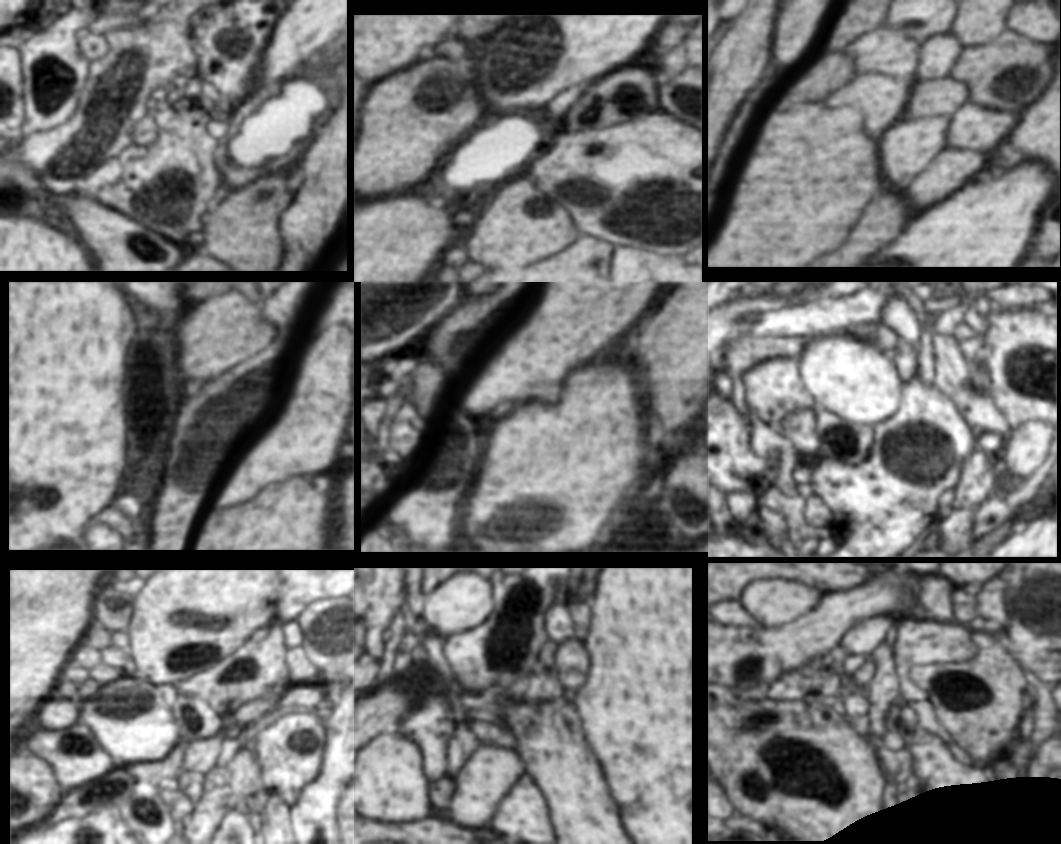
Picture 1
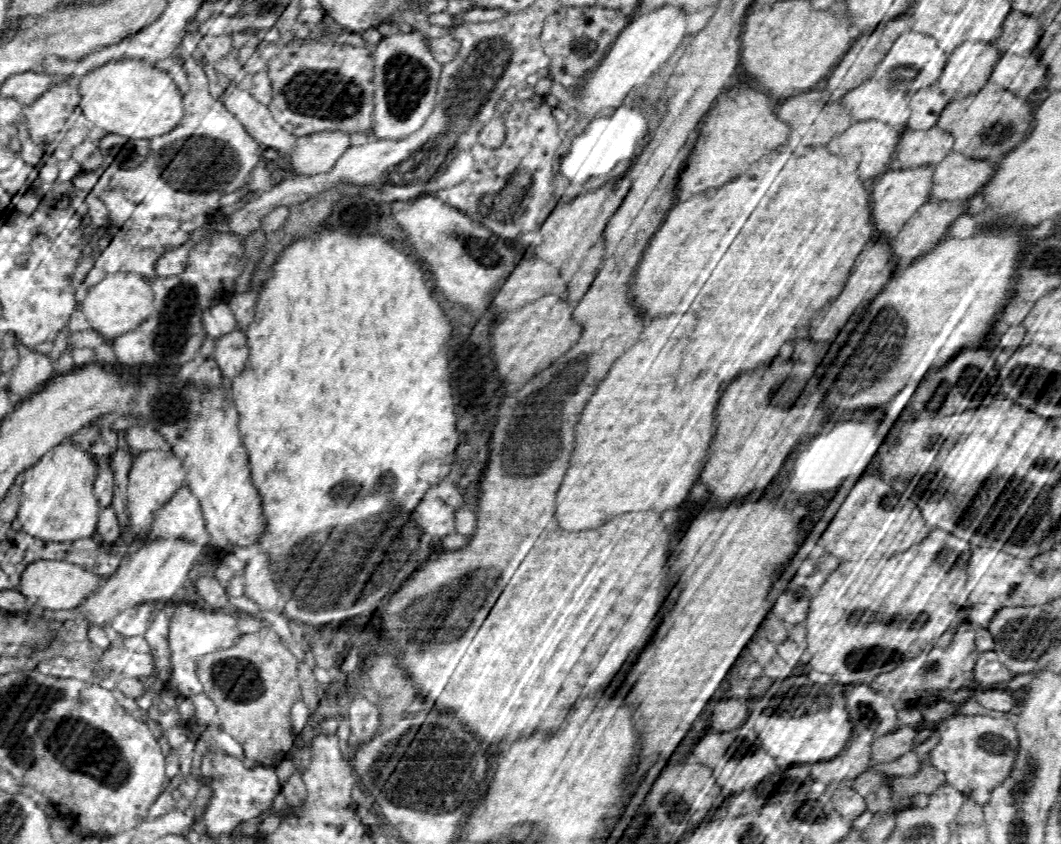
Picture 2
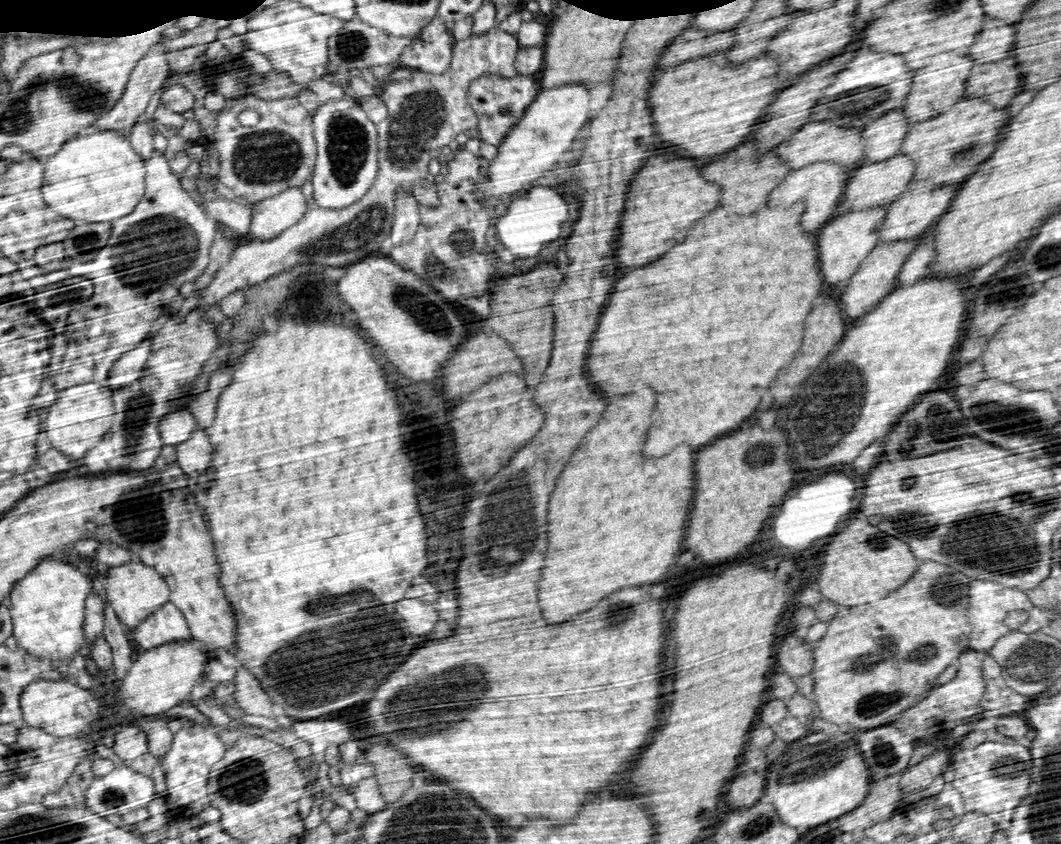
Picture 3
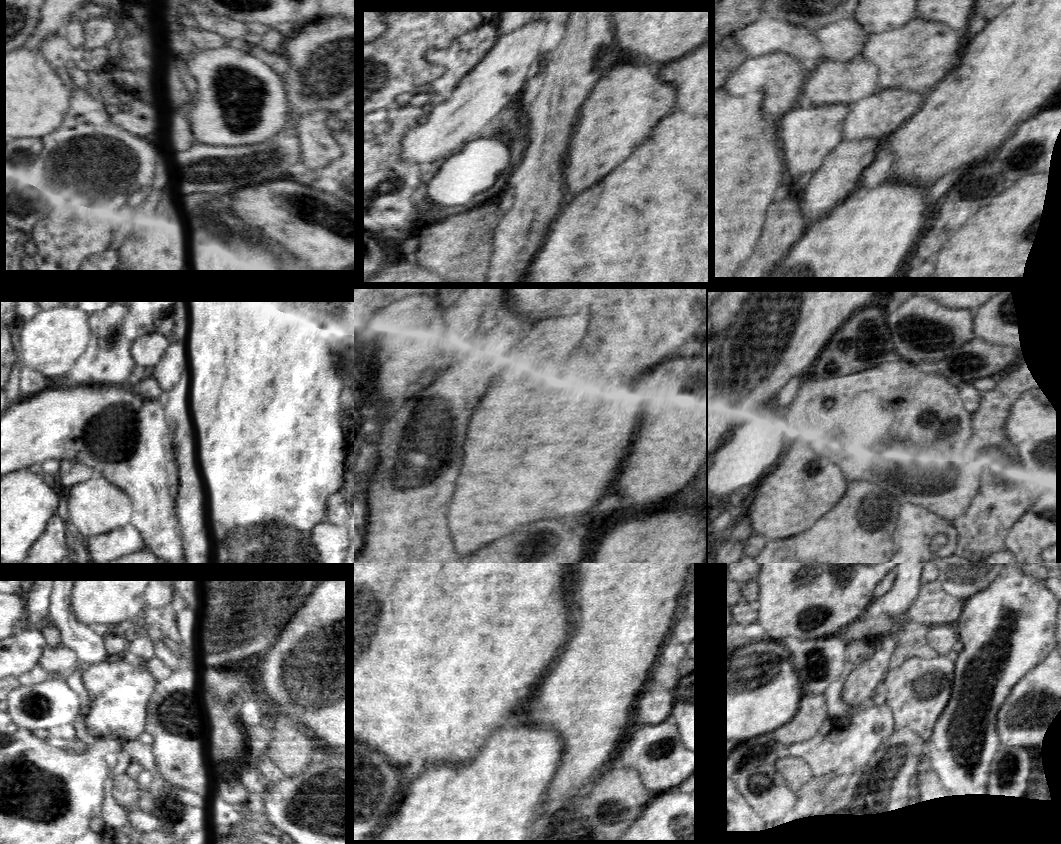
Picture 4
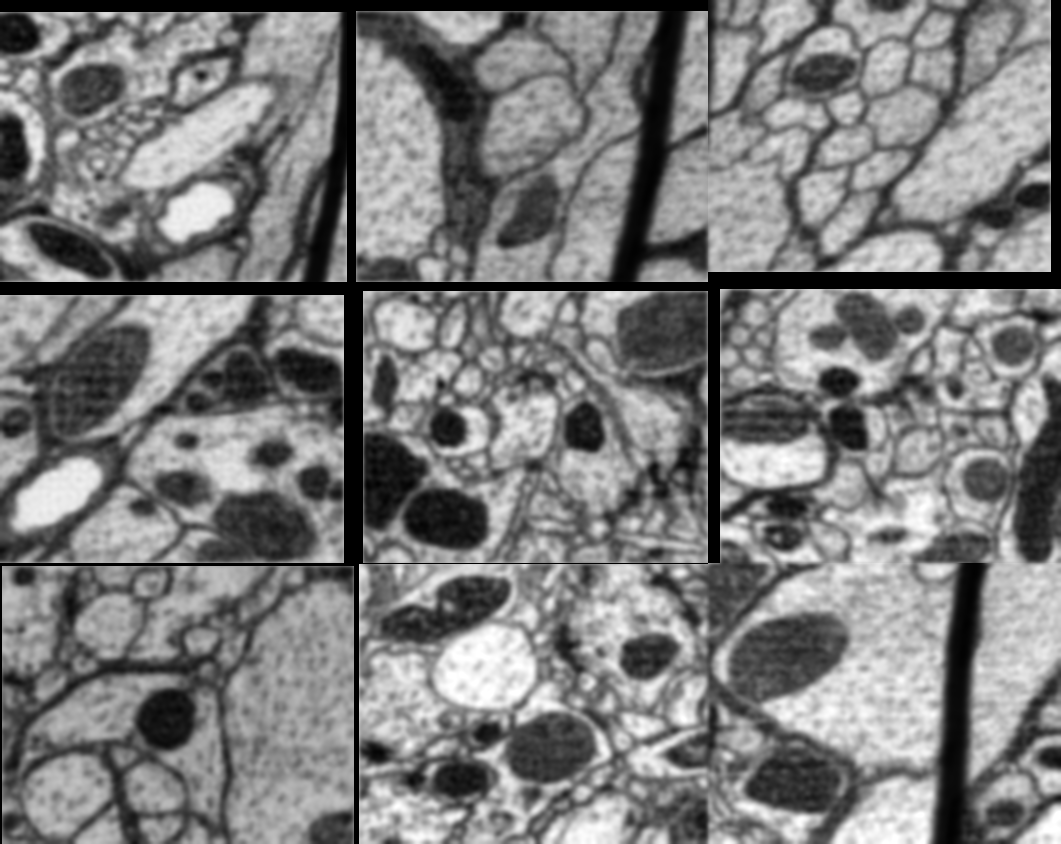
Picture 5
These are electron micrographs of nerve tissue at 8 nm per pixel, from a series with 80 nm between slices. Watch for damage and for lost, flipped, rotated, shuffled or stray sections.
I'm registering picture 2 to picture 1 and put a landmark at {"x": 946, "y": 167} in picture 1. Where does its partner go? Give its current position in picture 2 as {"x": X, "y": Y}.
{"x": 935, "y": 212}

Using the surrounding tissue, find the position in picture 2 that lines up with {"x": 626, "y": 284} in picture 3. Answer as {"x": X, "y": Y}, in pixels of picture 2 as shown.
{"x": 676, "y": 218}

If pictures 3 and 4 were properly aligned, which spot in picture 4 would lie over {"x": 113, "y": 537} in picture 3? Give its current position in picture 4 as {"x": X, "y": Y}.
{"x": 82, "y": 456}

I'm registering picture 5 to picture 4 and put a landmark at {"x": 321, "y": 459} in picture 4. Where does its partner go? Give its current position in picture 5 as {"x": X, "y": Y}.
{"x": 428, "y": 200}

